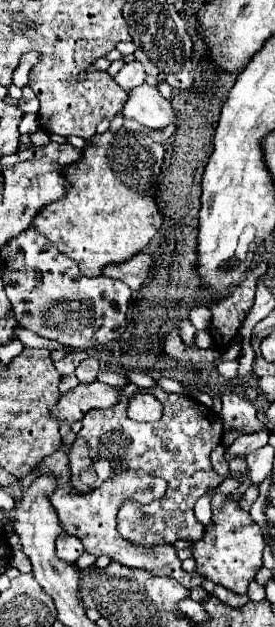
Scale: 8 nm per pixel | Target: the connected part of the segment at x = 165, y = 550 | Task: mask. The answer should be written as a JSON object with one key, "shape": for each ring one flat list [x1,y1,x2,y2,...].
{"shape":[[66,443,60,445,60,449,48,457,44,457,36,467,34,473,38,477,42,475,52,475,58,481,56,491,48,497,52,507,58,513,60,525,64,529,64,533,68,535,76,535,80,537,80,541,84,541,84,549,86,553,92,553,96,557,100,555,108,555,112,561,118,561,130,569,144,569,156,577,172,577,176,579,180,585,184,585,186,589,192,587,200,587,204,577,200,573,186,573,182,569,182,563,176,555,176,549,172,545,158,545,156,549,148,549,144,545,134,545,130,541,124,541,116,529,116,513,122,505,124,499,138,499,140,503,150,503,154,499,158,499,160,495,164,495,166,489,166,481,160,479,152,479,148,473,144,471,122,471,120,475,116,475,116,479,106,481,104,485,100,485,94,491,88,491,84,495,74,493,70,487,70,467,68,467,68,451,70,447]]}

